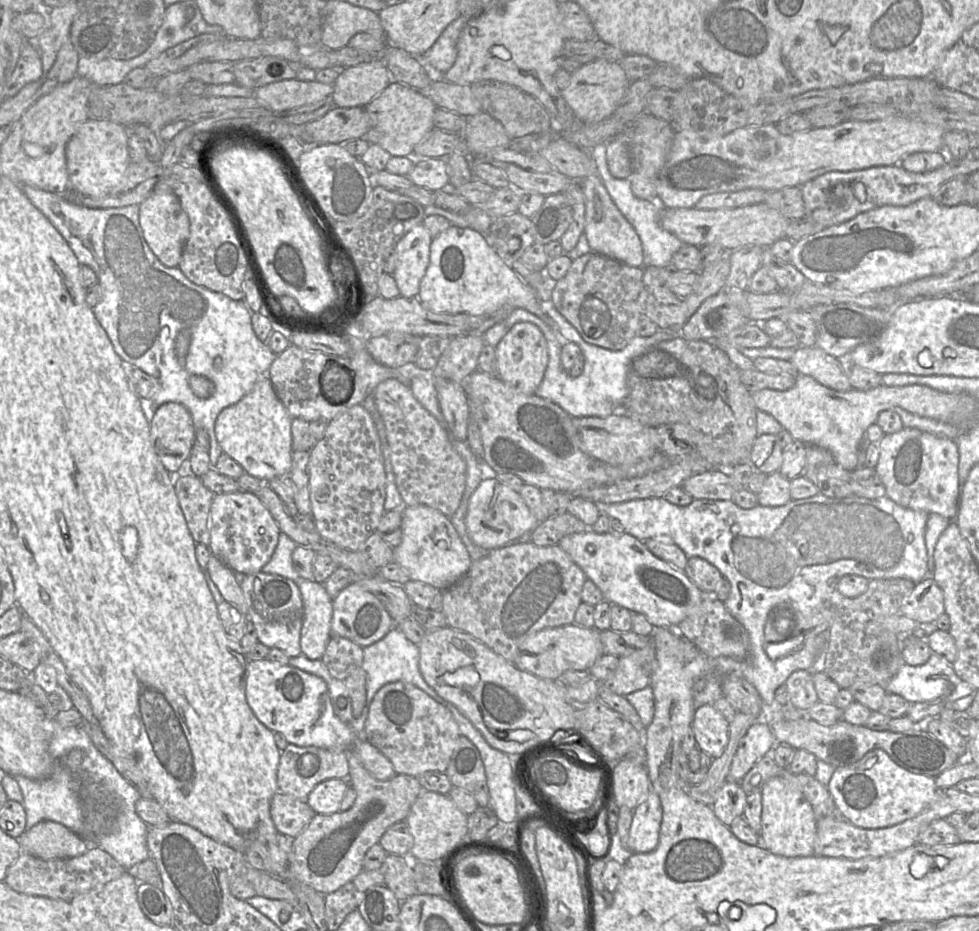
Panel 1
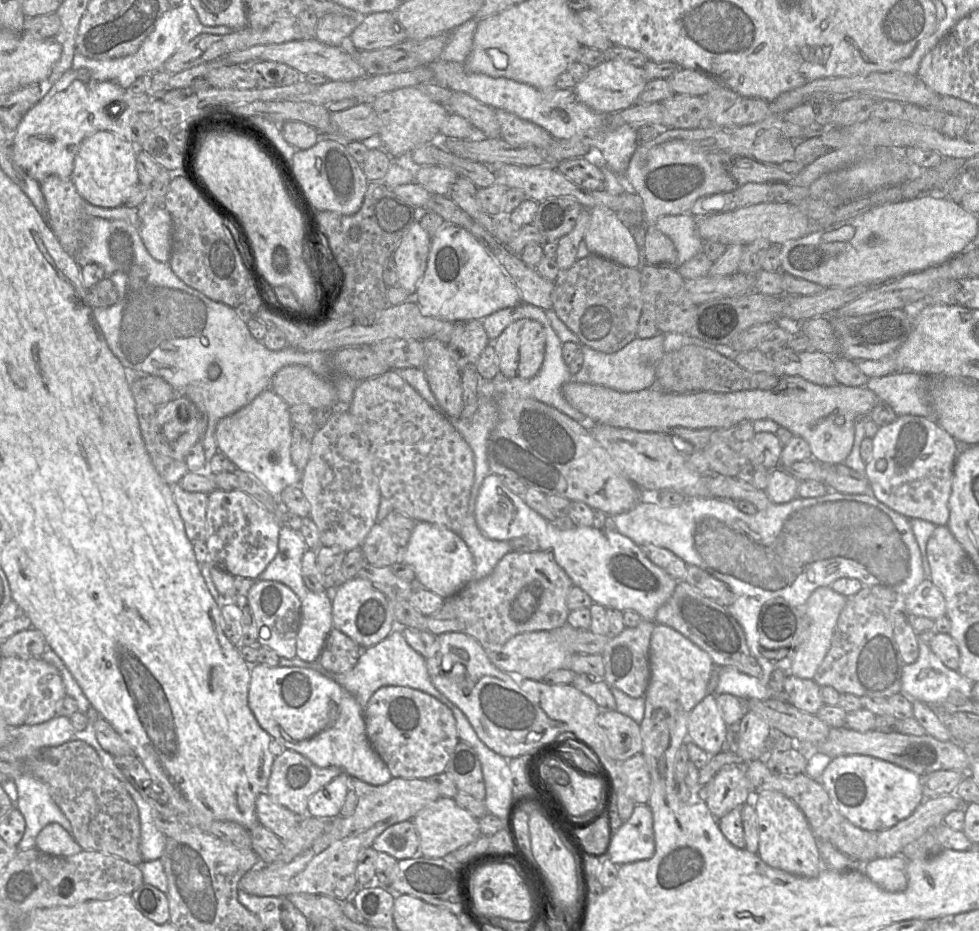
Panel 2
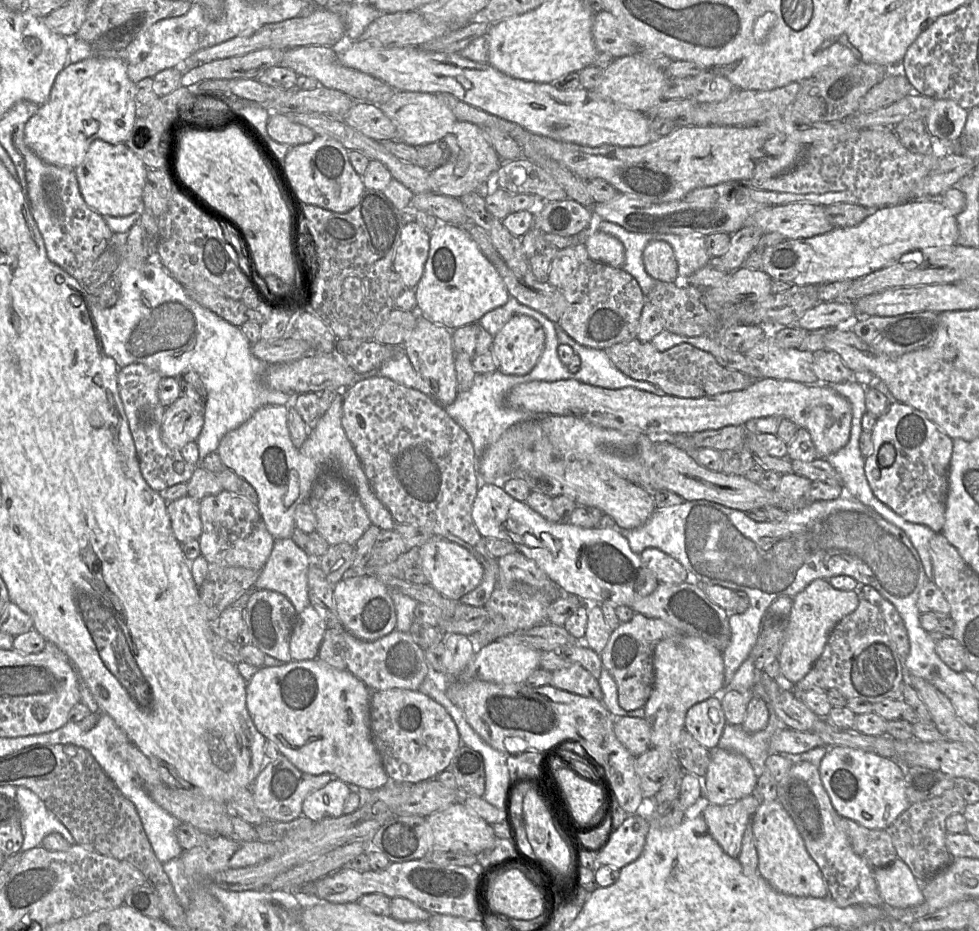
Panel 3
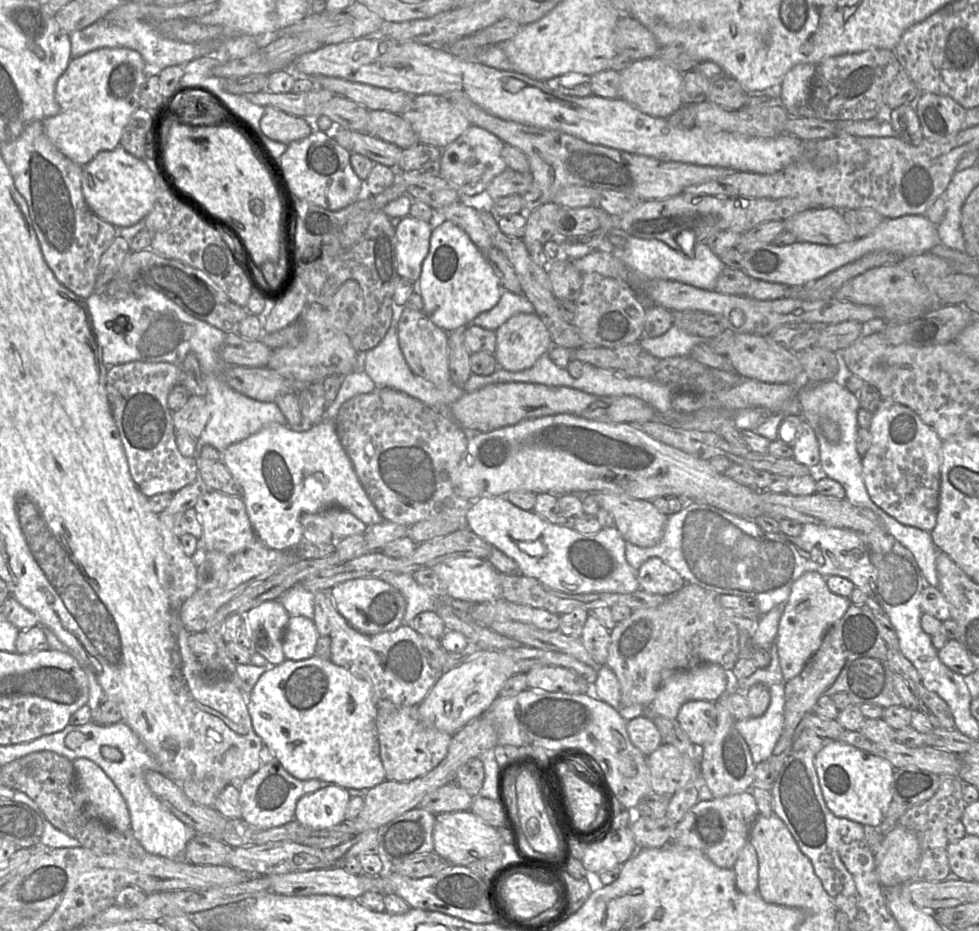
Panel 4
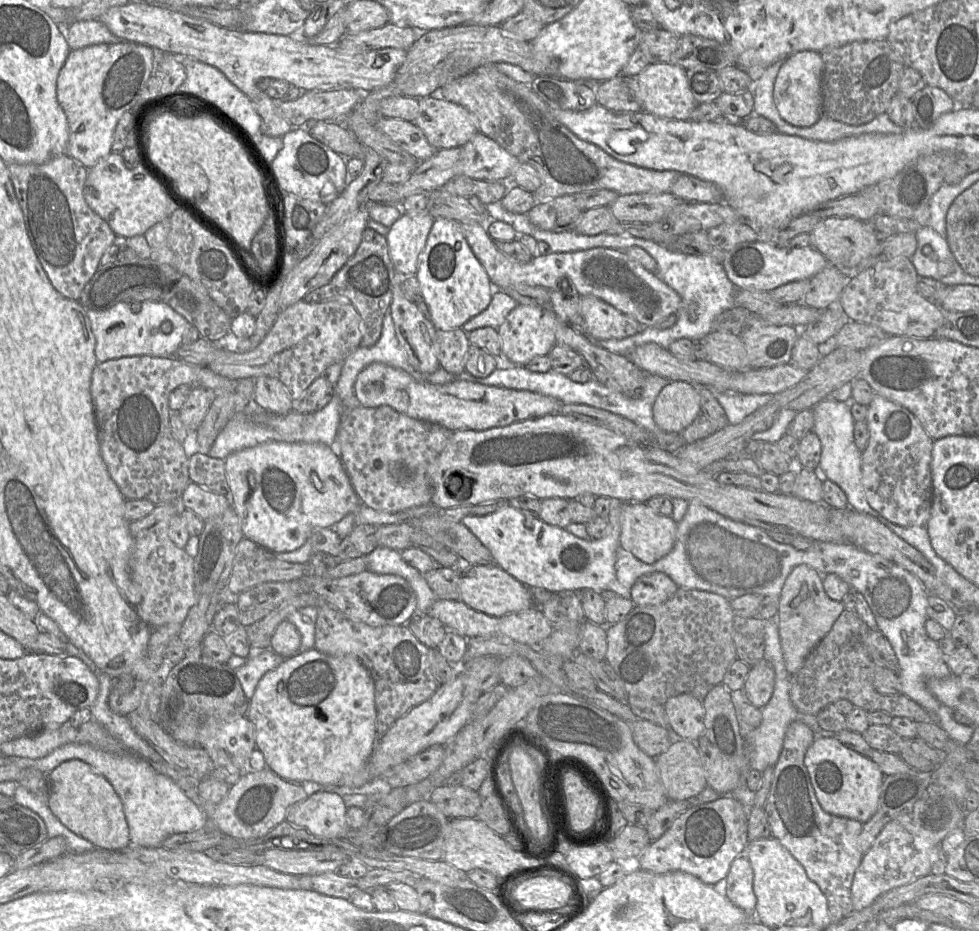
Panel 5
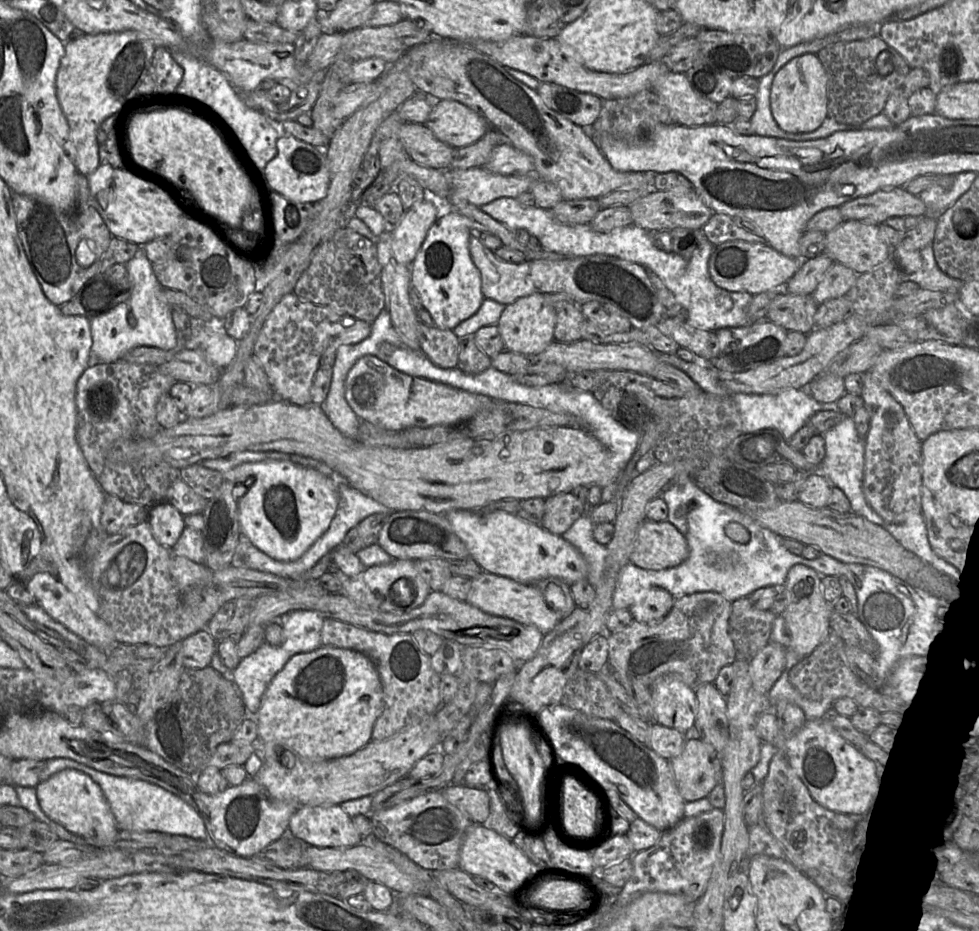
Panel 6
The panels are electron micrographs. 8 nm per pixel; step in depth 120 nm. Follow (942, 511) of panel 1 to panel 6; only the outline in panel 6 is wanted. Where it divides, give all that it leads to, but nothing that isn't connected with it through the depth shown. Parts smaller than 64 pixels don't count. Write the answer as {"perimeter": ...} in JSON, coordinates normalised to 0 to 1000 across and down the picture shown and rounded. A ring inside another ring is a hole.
{"perimeter":[[[891,401],[877,402],[882,403],[883,410],[879,427],[889,446],[889,461],[884,472],[882,528],[888,542],[903,559],[920,562],[931,552],[941,550],[942,474],[936,468],[921,435],[897,411]]]}

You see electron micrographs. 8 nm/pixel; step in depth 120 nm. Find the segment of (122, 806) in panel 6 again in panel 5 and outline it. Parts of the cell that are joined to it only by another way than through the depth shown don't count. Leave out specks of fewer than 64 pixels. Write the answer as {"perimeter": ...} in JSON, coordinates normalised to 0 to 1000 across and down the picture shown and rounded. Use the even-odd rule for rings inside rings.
{"perimeter":[[[70,798],[39,815],[6,814],[11,815],[22,827],[35,825],[45,831],[50,831],[62,820],[73,815],[81,815],[92,822],[112,840],[124,858],[132,889],[133,907],[139,910],[165,910],[165,904],[174,897],[201,893],[212,880],[179,840],[135,809],[115,810],[92,800]]]}

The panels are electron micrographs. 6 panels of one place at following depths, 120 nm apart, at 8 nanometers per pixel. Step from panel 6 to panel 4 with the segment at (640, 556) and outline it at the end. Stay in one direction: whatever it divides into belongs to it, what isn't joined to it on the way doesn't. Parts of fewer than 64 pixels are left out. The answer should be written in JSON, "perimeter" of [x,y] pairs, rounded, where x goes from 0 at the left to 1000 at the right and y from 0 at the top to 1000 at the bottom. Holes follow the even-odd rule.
{"perimeter":[[[622,528],[600,530],[608,531],[613,545],[624,551],[627,563],[636,579],[653,588],[666,588],[670,585],[676,575],[681,562],[681,553],[674,551],[663,537],[654,537],[638,532]]]}

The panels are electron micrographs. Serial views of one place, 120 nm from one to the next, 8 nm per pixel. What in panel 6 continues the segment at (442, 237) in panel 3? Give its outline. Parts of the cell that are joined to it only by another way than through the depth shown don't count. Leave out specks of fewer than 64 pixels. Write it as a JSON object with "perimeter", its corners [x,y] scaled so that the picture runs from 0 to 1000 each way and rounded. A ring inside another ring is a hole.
{"perimeter":[[[453,226],[436,249],[429,269],[419,286],[419,305],[441,340],[444,351],[463,354],[490,331],[494,318],[491,295],[479,272],[483,249],[477,237],[464,226]]]}

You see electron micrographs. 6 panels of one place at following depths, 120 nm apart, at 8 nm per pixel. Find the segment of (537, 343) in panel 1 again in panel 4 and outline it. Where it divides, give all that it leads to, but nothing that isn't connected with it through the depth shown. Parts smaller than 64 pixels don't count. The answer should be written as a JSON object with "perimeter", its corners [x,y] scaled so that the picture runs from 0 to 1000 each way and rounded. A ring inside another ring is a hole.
{"perimeter":[[[547,336],[527,337],[506,358],[509,392],[522,400],[543,394],[565,371],[561,354]]]}

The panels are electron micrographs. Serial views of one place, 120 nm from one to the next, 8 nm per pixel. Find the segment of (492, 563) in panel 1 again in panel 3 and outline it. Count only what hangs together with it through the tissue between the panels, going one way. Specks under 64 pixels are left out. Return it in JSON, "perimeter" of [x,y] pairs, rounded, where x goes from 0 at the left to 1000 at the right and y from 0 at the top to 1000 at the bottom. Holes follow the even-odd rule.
{"perimeter":[[[527,592],[508,600],[509,620],[506,632],[494,649],[498,666],[484,680],[482,686],[487,694],[494,694],[522,682],[529,677],[541,676],[559,668],[559,655],[572,640],[573,635],[559,617],[544,603]]]}

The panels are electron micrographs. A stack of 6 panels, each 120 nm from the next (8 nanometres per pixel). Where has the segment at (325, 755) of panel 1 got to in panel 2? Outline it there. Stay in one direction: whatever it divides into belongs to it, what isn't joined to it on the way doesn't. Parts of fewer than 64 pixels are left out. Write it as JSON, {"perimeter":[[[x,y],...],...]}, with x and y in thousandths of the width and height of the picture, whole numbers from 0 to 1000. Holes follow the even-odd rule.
{"perimeter":[[[291,805],[279,817],[271,852],[281,863],[293,868],[305,878],[311,878],[314,875],[316,857],[350,830],[350,827],[346,824],[325,824],[306,809]]]}

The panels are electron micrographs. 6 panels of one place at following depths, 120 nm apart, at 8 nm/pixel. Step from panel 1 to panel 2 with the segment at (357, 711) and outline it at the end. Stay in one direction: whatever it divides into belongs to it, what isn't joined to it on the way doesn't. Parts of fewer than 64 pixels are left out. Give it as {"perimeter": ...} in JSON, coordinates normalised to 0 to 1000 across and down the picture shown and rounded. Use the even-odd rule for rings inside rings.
{"perimeter":[[[340,673],[336,679],[325,712],[334,721],[351,723],[363,716],[371,697],[356,683]]]}

